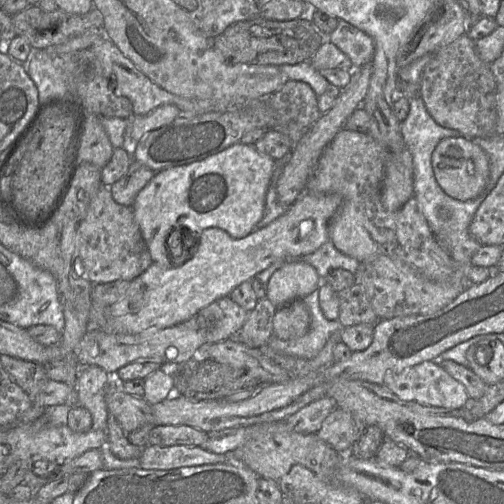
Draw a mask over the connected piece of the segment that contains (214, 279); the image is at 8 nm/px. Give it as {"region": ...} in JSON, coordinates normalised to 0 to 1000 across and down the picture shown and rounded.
{"region":[[[603,381],[567,423],[524,452],[504,454],[492,468],[460,472],[448,458],[419,450],[401,458],[383,508],[365,524],[329,530],[302,522],[278,548],[258,560],[248,585],[210,615],[210,639],[200,657],[232,663],[272,663],[294,653],[327,653],[359,643],[421,599],[452,589],[478,562],[500,556],[514,540],[552,516],[591,514],[631,496],[653,478],[651,450],[679,405],[669,385],[621,385]]]}

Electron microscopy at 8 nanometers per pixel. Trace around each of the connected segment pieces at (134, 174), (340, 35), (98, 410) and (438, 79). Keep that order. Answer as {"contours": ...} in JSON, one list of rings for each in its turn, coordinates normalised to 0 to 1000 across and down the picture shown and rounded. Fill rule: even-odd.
{"contours":[[[[262,317],[252,343],[216,369],[228,401],[260,411],[272,385],[304,353],[308,341],[290,327]]],[[[673,38],[651,79],[694,115],[702,137],[736,127],[744,105],[740,75],[694,46]]],[[[194,726],[165,728],[151,752],[151,804],[171,810],[183,829],[183,851],[212,851],[214,813],[206,796],[206,772],[218,744]]],[[[925,65],[853,111],[833,163],[833,190],[861,238],[933,276],[984,268],[984,185],[986,165],[974,127],[954,119],[942,81]]]]}

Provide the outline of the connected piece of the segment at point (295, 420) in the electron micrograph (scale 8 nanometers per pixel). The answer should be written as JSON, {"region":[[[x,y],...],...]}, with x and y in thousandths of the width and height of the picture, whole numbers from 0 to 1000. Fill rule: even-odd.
{"region":[[[637,788],[593,812],[563,831],[563,837],[585,857],[599,861],[625,859],[641,833],[667,810],[657,788]]]}

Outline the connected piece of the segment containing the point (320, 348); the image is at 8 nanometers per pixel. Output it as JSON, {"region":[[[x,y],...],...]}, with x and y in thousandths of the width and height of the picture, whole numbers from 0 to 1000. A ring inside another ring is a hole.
{"region":[[[633,571],[601,597],[617,629],[609,661],[577,675],[560,675],[540,663],[528,688],[542,700],[609,712],[619,732],[643,730],[661,720],[661,692],[683,649],[671,635],[651,635],[643,627],[633,605]]]}

